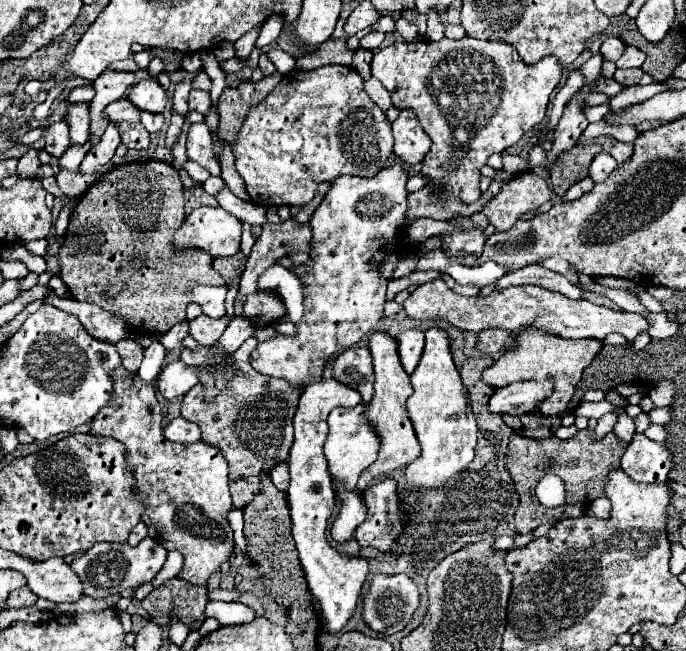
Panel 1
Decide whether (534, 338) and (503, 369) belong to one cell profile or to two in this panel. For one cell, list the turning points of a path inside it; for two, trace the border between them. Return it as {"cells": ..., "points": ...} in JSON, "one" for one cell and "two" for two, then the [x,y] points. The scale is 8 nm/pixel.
{"cells":"one","points":[[520,358]]}

